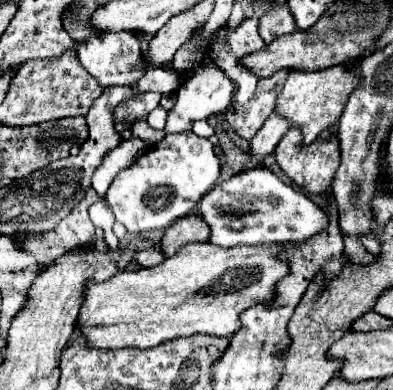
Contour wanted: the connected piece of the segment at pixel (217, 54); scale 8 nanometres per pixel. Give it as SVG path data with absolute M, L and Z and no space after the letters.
M244 18L234 28L224 24L212 32L210 46L208 46L208 54L212 56L214 64L222 68L238 84L240 90L236 92L234 98L238 104L244 104L246 100L252 98L258 82L258 78L238 62L242 56L264 46L256 26L258 26L256 18Z

